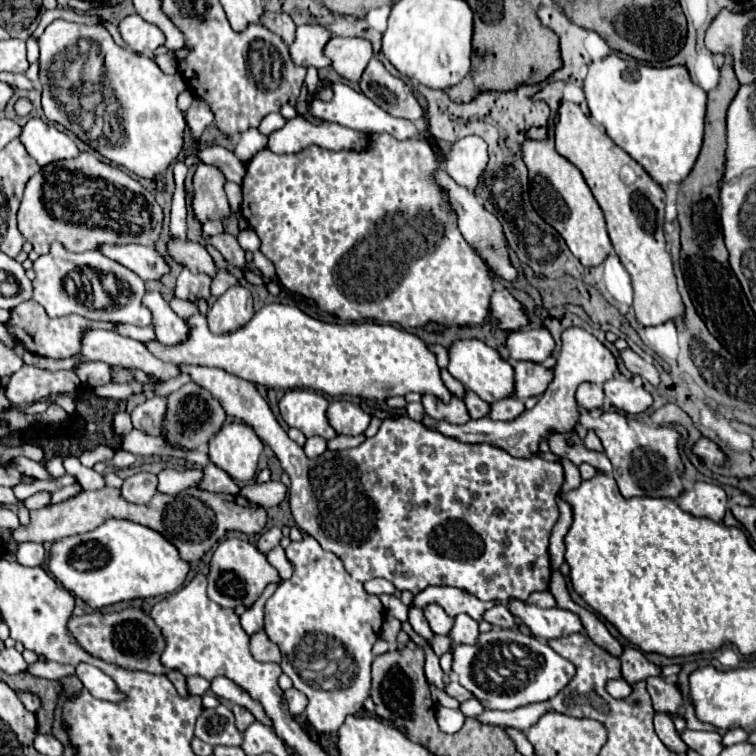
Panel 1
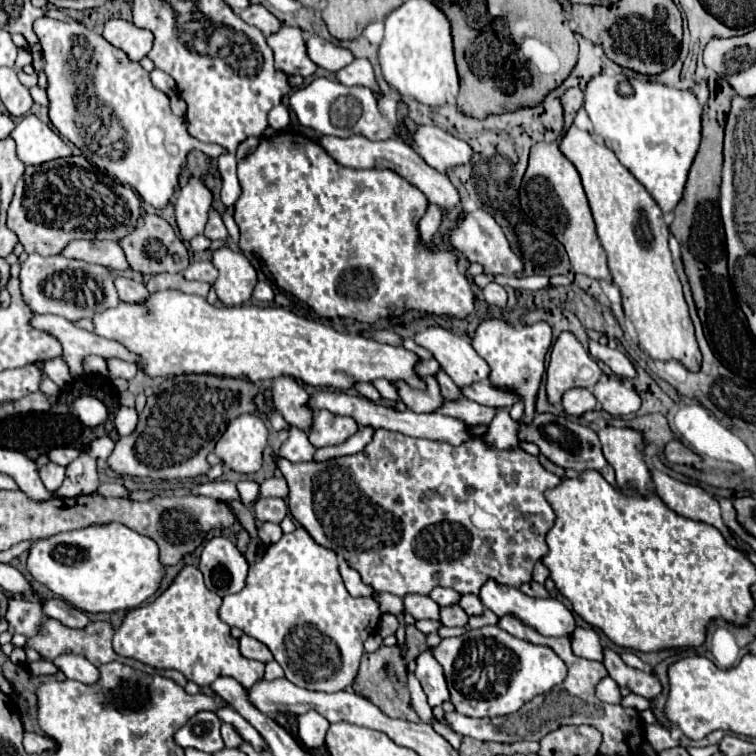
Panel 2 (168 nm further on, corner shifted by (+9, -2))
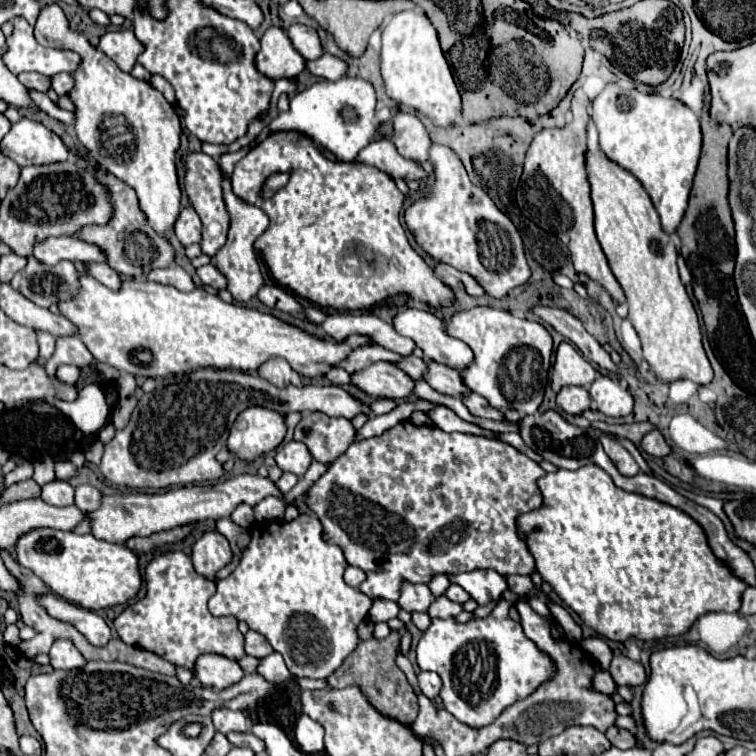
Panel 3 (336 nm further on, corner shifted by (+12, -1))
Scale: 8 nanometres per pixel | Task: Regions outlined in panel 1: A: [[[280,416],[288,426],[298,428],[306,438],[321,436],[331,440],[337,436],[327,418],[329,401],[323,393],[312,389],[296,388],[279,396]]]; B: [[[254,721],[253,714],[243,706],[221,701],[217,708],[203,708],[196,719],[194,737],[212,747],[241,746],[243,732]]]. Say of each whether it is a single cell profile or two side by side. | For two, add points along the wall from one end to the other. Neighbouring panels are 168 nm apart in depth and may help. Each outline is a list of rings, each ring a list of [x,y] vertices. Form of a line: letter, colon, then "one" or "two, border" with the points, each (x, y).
A: one
B: two, border (230, 705), (230, 710), (234, 716), (234, 725), (242, 733)

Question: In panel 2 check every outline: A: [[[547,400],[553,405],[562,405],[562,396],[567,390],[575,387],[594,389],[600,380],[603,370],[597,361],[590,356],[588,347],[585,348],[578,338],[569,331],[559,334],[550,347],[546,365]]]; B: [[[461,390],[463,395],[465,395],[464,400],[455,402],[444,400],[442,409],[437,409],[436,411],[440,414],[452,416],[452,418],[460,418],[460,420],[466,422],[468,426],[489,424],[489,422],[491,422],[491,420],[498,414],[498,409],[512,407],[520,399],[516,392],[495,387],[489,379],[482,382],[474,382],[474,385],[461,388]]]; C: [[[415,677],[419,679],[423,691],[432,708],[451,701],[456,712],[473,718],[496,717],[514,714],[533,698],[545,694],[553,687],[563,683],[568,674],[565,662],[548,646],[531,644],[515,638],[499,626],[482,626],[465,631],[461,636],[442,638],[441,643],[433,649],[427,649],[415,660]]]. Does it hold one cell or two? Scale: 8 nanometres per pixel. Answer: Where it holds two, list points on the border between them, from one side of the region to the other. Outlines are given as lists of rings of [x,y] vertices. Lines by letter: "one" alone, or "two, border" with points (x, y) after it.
A: one
B: two, border (465, 398), (484, 405), (491, 405), (497, 409)
C: two, border (431, 649), (430, 652), (434, 659), (442, 667), (450, 699)

